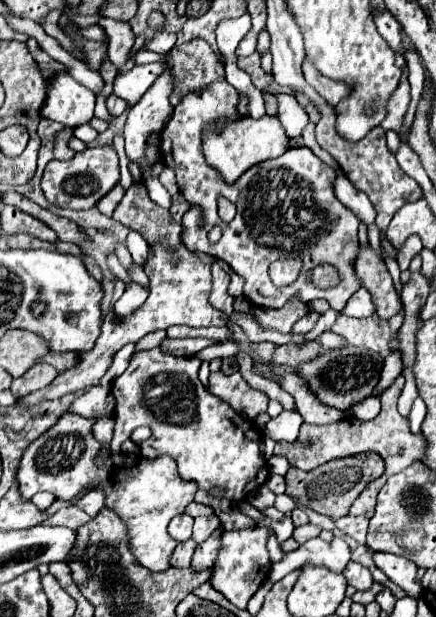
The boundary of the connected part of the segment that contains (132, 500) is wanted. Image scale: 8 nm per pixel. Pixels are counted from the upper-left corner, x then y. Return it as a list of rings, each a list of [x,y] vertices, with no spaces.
[[[61,416],[51,430],[43,432],[37,442],[27,446],[17,472],[19,492],[25,500],[31,500],[37,492],[51,492],[59,500],[73,500],[87,489],[101,489],[106,493],[105,507],[113,510],[127,526],[129,536],[135,538],[135,558],[141,566],[161,572],[169,568],[169,556],[173,554],[177,540],[167,534],[167,524],[173,516],[183,514],[187,504],[193,502],[197,486],[185,484],[177,474],[177,464],[171,456],[159,456],[155,460],[141,454],[113,454],[109,444],[95,440],[91,432],[93,420],[83,416]]]

